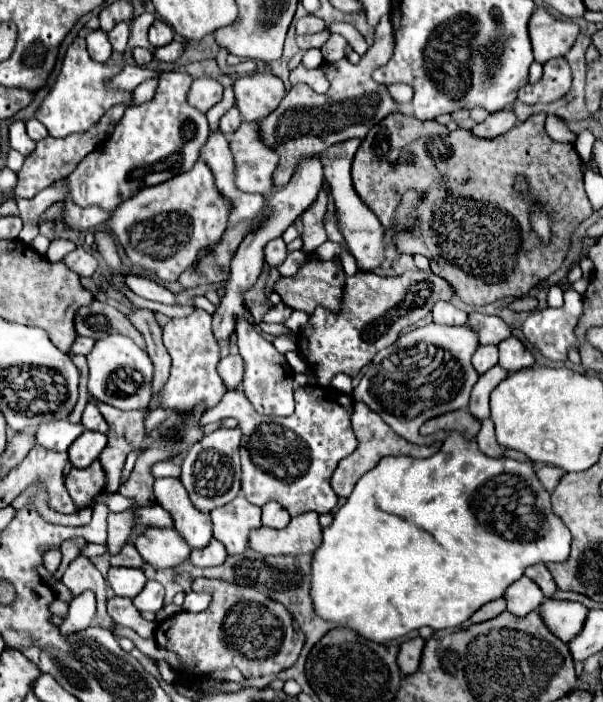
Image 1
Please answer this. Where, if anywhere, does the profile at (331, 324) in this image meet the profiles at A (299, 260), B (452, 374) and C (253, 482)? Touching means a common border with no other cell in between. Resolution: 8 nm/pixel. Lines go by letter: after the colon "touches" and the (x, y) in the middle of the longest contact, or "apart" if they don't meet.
A: apart
B: touches (395, 340)
C: touches (322, 385)

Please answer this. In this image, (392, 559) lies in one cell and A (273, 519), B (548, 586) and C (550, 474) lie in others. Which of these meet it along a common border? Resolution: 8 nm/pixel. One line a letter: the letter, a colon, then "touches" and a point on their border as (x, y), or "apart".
A: apart
B: touches (530, 565)
C: touches (540, 481)

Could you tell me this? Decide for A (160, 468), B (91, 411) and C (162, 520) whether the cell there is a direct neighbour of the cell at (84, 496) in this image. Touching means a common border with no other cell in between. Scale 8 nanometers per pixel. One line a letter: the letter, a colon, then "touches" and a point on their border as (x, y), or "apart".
A: apart
B: apart
C: apart

